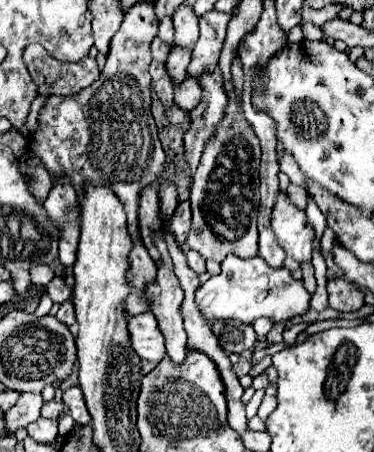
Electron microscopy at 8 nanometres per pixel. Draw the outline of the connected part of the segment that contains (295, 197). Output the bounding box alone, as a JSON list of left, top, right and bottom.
[288,185,308,209]

